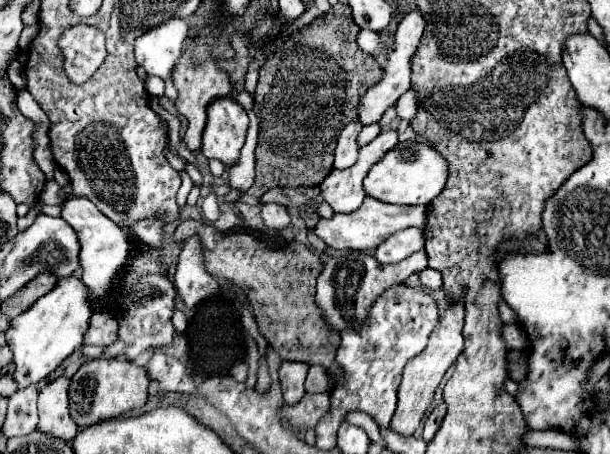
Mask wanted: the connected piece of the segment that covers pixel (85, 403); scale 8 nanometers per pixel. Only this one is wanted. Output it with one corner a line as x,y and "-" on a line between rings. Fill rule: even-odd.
120,358
88,360
72,376
70,414
80,428
88,428
90,424
98,424
102,420
118,418
120,414
130,412
130,410
138,410
146,404
148,384
150,384
148,372
130,360
120,360

